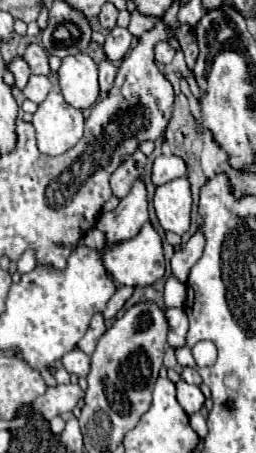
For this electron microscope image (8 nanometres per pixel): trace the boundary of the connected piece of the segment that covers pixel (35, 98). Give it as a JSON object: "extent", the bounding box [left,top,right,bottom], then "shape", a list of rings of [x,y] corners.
{"extent":[23,76,53,104],"shape":[[[31,76],[29,78],[29,84],[25,86],[23,94],[27,100],[35,102],[35,104],[41,104],[45,100],[45,96],[51,92],[53,88],[53,82],[51,78],[45,78],[45,76]]]}

